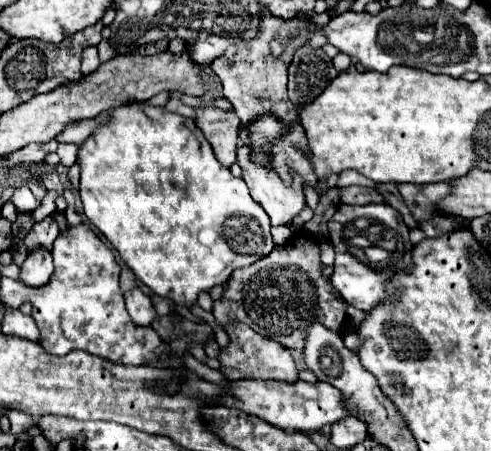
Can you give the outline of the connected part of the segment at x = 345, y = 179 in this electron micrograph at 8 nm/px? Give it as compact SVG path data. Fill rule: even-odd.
M346 170L338 176L338 188L344 188L344 186L352 186L352 184L358 184L358 186L366 186L366 188L376 188L376 182L372 182L370 178L364 178L360 176L356 170Z

